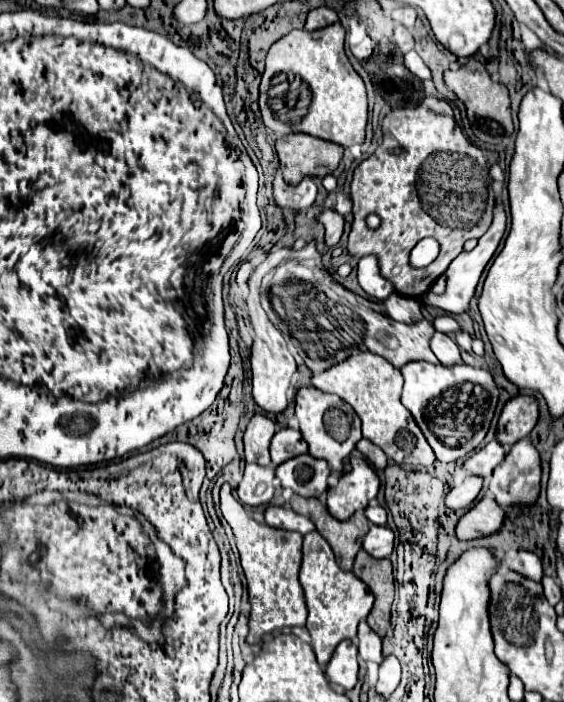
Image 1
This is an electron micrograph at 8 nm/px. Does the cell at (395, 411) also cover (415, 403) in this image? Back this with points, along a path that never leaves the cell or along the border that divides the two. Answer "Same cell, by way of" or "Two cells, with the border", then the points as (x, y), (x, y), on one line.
Two cells, with the border (400, 369), (404, 378), (400, 397), (401, 402), (413, 415), (417, 426), (425, 435), (429, 446), (433, 449), (436, 456)

